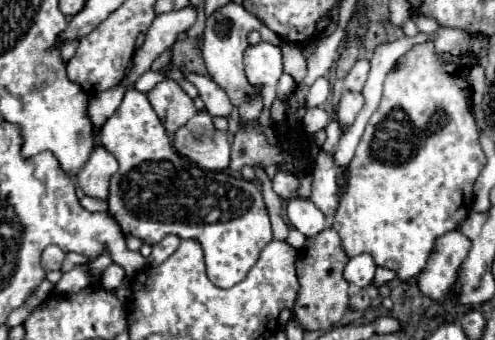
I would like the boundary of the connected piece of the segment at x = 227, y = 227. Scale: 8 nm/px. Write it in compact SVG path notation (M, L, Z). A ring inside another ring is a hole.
M133 86L125 92L123 102L121 102L121 106L115 110L115 114L103 124L103 128L101 128L101 142L103 142L103 146L119 160L119 170L117 170L117 174L113 174L113 178L111 178L111 190L109 190L109 200L107 200L107 202L109 202L109 214L119 222L119 226L121 226L121 230L123 230L125 236L129 236L129 234L131 234L131 236L137 236L137 238L141 238L145 244L151 244L151 246L157 244L157 242L161 242L167 234L177 234L179 238L197 240L197 242L201 244L203 252L205 252L207 276L209 276L209 280L211 280L215 286L219 286L219 288L231 288L231 286L239 284L239 282L247 276L247 272L249 272L249 270L253 268L253 264L257 262L257 258L259 258L261 250L265 248L265 244L273 240L271 222L269 222L269 212L267 212L267 206L265 206L265 202L263 202L263 194L261 194L261 188L259 188L257 182L249 182L249 180L243 180L243 178L233 178L233 176L229 176L229 174L225 174L225 172L207 172L207 170L201 170L201 168L197 168L195 164L191 164L191 160L179 156L179 154L175 152L175 148L173 148L173 144L171 144L171 140L169 140L169 136L167 136L167 132L165 132L161 120L159 120L159 116L157 116L155 110L151 108L147 96L145 96L143 92L139 92L139 90L135 90Z

